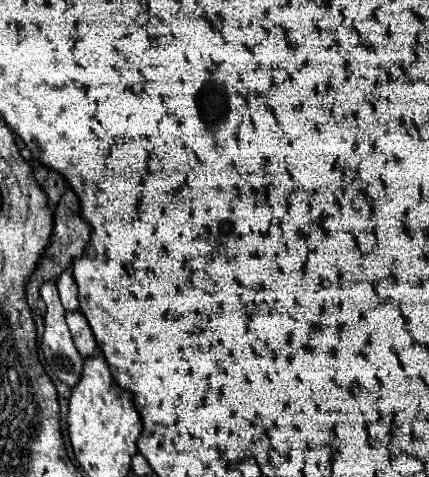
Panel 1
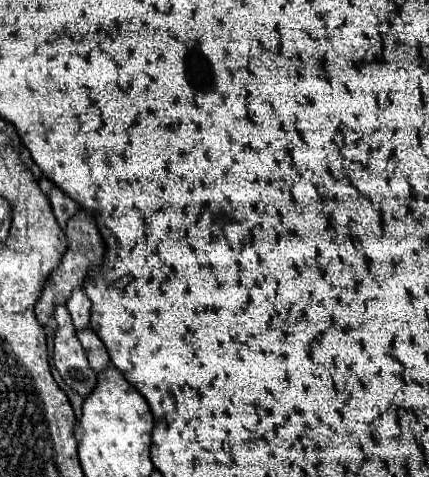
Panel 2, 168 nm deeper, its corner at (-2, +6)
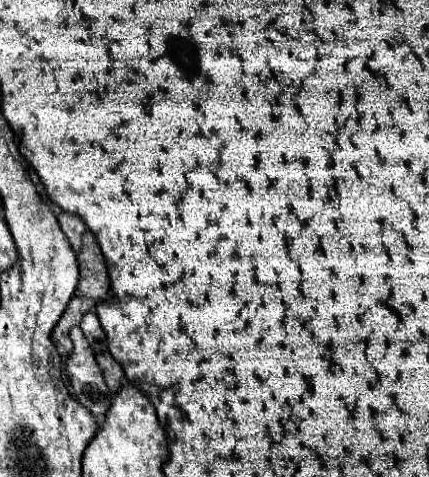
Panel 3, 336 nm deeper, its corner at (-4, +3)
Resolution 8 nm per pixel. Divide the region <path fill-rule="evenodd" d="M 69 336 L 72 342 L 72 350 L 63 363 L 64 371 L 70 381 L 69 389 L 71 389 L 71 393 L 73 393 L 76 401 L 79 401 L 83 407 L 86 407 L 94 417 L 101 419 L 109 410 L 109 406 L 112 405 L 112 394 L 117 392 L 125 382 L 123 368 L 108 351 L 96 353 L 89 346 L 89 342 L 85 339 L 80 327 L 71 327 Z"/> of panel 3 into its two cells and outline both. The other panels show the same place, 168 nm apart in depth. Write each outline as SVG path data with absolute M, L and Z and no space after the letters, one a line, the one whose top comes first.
M78 326L69 331L72 350L63 363L70 381L71 393L76 401L97 419L105 416L112 405L113 396L105 383L101 369L95 358L96 351L89 346Z
M108 351L96 353L95 358L108 389L114 394L125 382L123 368L121 368L121 365L115 361Z

